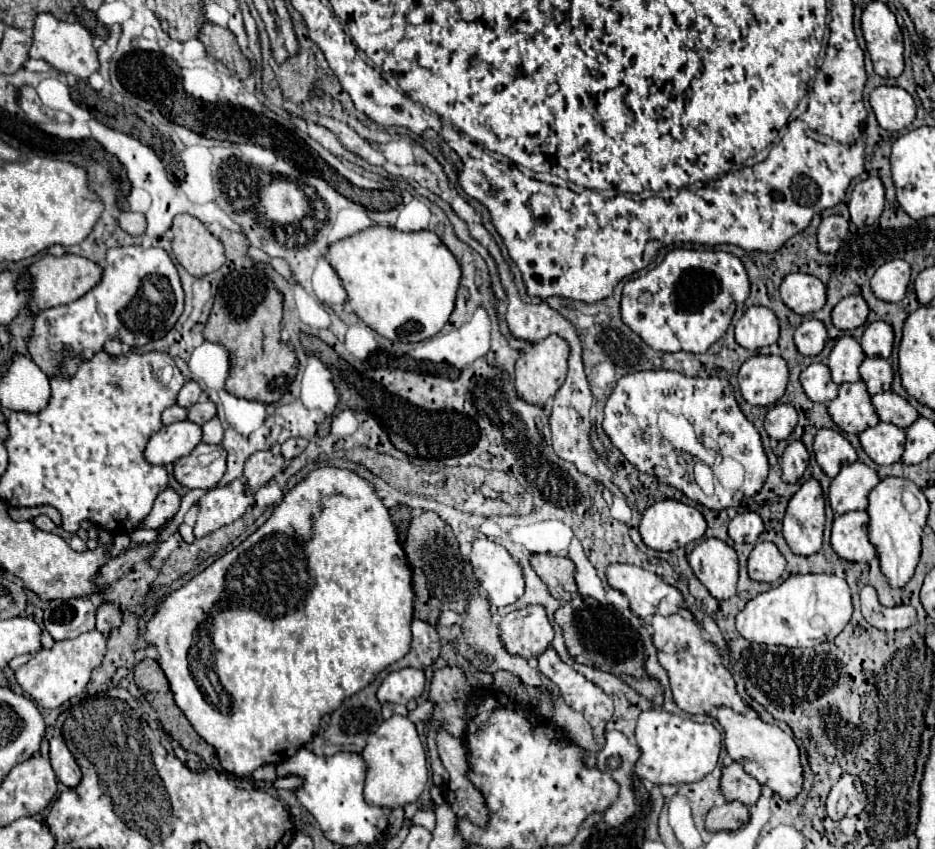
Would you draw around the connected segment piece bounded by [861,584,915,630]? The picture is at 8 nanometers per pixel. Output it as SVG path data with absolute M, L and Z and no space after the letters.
M865 586L861 590L861 612L865 620L881 630L899 630L907 628L915 622L915 610L907 608L885 608L877 600L877 592L873 586Z

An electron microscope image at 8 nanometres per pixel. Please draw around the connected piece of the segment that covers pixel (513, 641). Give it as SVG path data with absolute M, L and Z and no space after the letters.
M539 604L523 606L515 612L509 612L501 620L499 628L507 652L519 654L523 658L539 656L553 642L555 636L547 610Z

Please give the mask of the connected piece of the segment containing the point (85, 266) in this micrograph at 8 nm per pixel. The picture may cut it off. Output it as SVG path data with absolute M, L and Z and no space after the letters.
M67 254L67 256L43 256L41 260L37 260L33 266L29 266L29 274L31 282L21 280L19 288L31 288L31 302L29 308L33 312L41 312L45 308L53 308L53 306L61 306L61 304L69 304L79 300L81 296L85 296L91 288L95 288L101 282L103 276L103 268L97 262L91 262L89 258L77 256L77 254Z

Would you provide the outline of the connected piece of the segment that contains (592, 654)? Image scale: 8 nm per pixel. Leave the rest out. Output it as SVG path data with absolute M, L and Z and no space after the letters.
M575 596L571 602L567 602L563 608L555 612L555 622L563 628L565 644L573 660L619 674L631 688L635 688L655 706L663 704L663 686L645 670L643 640L639 632L633 630L629 622L613 606L599 604L589 596Z

